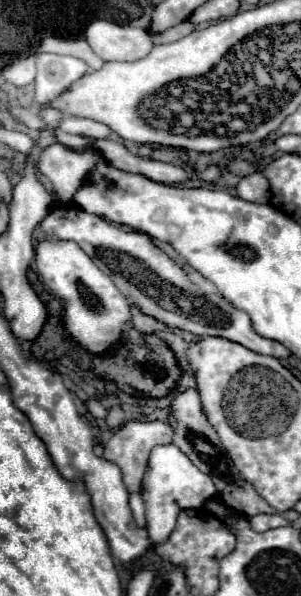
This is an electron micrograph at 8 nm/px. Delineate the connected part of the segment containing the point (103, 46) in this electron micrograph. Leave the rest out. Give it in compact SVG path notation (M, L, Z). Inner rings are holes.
M95 19L89 23L85 39L105 61L135 61L153 49L151 37L145 29L117 25L107 19Z

